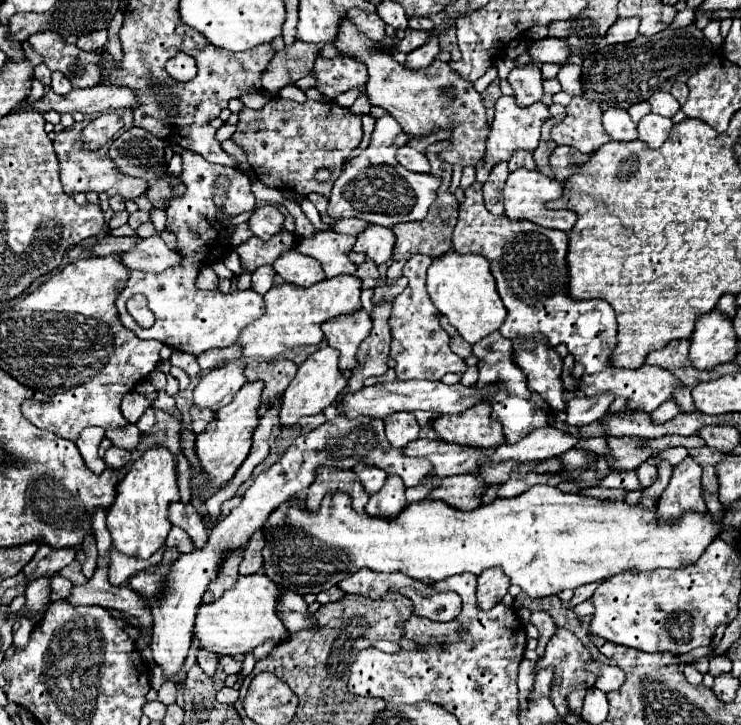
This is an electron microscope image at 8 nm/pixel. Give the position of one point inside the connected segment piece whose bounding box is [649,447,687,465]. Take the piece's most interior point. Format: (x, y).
(678, 454)

